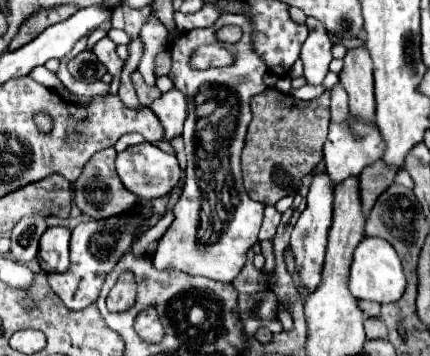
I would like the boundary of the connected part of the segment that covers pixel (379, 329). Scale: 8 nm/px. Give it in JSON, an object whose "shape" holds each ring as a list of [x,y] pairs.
{"shape":[[[366,318],[364,328],[366,328],[368,338],[386,338],[388,336],[388,330],[380,318]]]}

